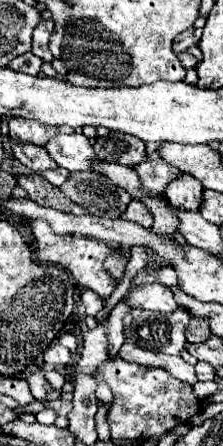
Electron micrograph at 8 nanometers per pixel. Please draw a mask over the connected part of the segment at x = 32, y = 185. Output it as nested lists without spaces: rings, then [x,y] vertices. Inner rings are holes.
[[[39,174],[19,176],[17,184],[21,188],[25,188],[27,196],[41,206],[49,206],[49,208],[55,208],[55,210],[61,210],[61,212],[67,212],[67,214],[87,214],[85,208],[67,200],[67,196],[63,196],[63,192],[57,186],[53,186],[49,180],[45,180]]]

